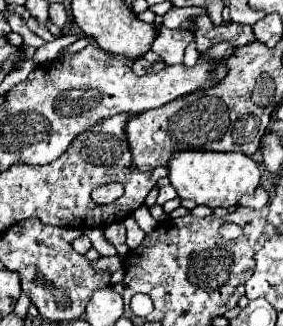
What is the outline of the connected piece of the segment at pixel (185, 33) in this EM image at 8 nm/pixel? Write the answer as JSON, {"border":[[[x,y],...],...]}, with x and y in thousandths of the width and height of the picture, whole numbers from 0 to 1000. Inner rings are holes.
{"border":[[[576,74],[548,80],[555,104],[534,129],[534,160],[562,166],[583,196],[640,196],[647,190],[647,160],[661,135],[682,123],[682,104],[668,92],[640,86],[590,86]]]}

